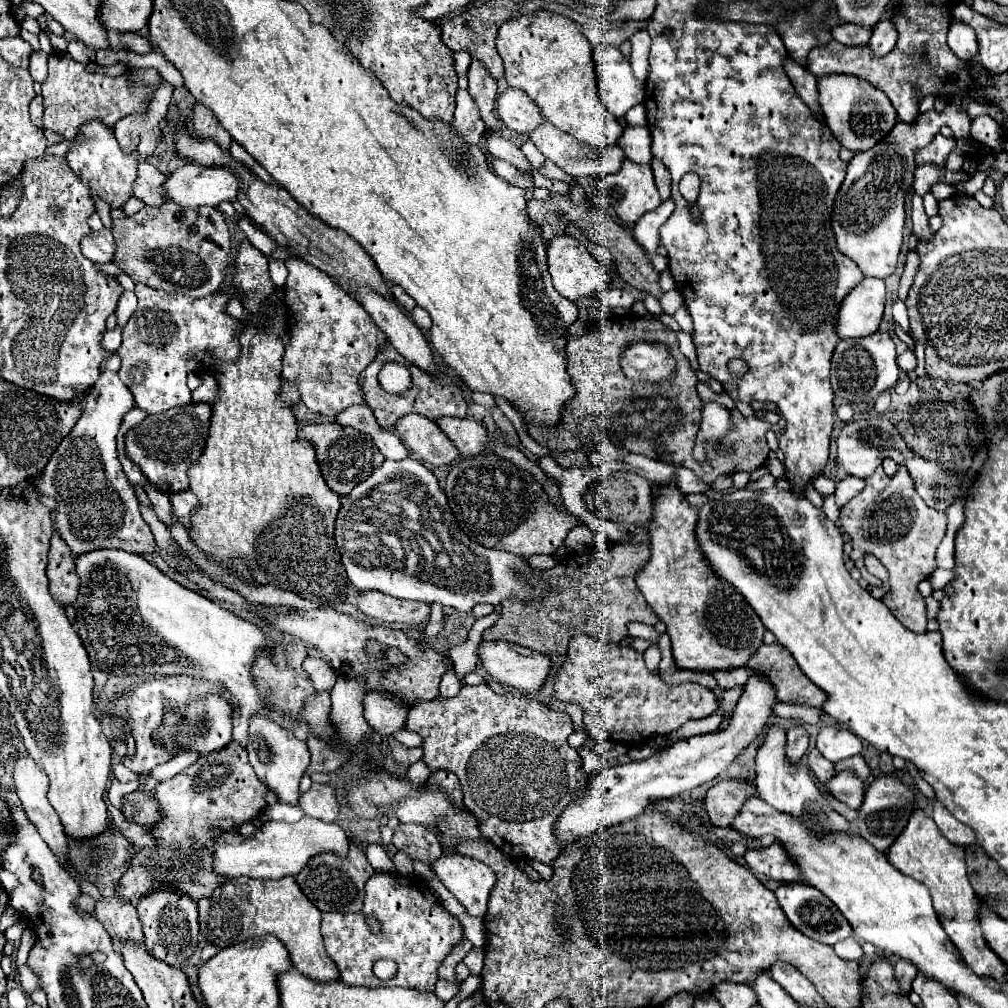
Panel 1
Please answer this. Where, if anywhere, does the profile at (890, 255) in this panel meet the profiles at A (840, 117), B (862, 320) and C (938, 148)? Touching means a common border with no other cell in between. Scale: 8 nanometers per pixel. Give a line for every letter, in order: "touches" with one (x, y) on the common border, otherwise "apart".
A: touches (880, 141)
B: touches (874, 277)
C: touches (922, 147)

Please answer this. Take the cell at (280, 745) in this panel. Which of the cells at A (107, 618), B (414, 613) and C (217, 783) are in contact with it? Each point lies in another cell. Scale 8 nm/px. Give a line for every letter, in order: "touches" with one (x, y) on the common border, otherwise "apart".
A: touches (249, 727)
B: apart
C: touches (255, 770)

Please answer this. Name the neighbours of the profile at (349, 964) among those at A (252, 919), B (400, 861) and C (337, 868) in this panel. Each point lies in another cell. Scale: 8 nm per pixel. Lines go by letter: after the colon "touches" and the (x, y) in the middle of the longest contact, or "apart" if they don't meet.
A: touches (326, 949)
B: touches (404, 874)
C: touches (362, 903)

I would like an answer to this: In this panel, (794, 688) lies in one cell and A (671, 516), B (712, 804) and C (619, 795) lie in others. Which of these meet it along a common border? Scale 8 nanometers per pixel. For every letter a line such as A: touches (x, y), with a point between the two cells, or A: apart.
A: touches (753, 653)
B: apart
C: touches (767, 681)

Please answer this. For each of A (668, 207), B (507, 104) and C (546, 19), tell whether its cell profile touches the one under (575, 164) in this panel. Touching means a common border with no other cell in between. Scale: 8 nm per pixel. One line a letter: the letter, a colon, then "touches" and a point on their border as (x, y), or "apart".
A: apart
B: touches (536, 127)
C: touches (578, 139)

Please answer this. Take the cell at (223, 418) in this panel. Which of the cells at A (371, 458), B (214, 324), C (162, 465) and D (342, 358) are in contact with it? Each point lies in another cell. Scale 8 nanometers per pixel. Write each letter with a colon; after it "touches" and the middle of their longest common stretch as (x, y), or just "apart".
A: touches (317, 462)
B: touches (239, 349)
C: touches (203, 446)
D: touches (286, 310)

